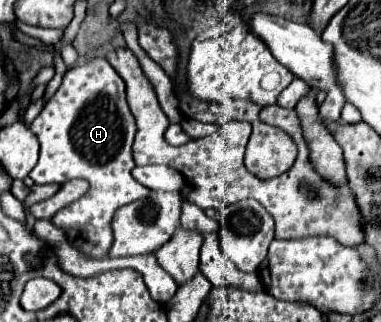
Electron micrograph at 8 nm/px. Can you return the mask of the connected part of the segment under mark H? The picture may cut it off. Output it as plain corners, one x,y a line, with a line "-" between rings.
92,59
92,61
80,61
76,67
68,69
64,75
64,81
56,95
46,103
46,107
40,111
40,115
30,125
32,133
40,141
40,159
36,167
30,171
30,177
34,181
52,181
52,183
64,183
70,179
86,179
90,181
90,189
86,195
82,195
72,205
60,209
50,221
58,229
78,229
76,235
76,249
92,259
104,259
108,257
108,251
112,247
112,217
114,213
136,201
150,197
150,189
140,185
132,177
134,159
132,159
132,139
136,133
136,123
130,113
128,101
126,101
126,85
122,77
112,69
112,65
106,59

